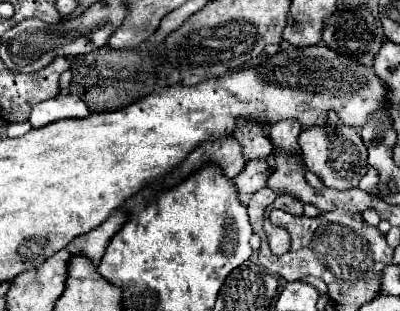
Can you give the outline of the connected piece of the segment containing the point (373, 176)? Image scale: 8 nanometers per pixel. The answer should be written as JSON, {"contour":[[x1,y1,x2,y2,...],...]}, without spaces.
{"contour":[[369,169,369,173,359,183,359,187,371,195,377,195,377,185,379,185,379,173,375,169]]}

